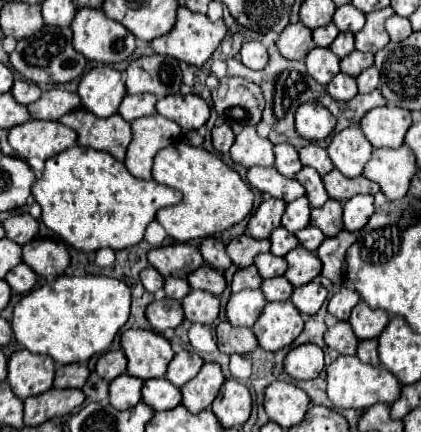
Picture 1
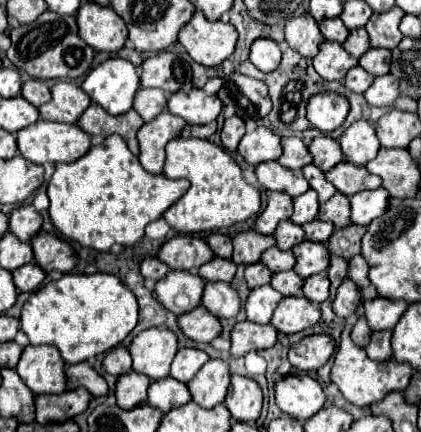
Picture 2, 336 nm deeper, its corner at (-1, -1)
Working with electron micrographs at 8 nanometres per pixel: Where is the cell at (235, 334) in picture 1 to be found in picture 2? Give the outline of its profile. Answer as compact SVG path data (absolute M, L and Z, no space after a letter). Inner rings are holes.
M237 322L231 330L231 356L241 358L247 352L257 352L271 348L277 342L277 332L271 324L255 324L255 322Z

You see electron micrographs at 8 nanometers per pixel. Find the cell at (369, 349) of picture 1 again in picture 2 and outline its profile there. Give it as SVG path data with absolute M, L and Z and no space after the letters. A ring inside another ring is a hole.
M383 330L383 332L373 332L371 334L371 342L365 348L367 356L371 360L389 360L391 358L391 330Z

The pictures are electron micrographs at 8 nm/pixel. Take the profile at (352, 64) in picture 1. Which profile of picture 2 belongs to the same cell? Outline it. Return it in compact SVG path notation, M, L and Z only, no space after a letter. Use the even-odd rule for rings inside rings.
M371 48L359 58L359 66L363 70L367 70L371 76L379 76L379 74L387 74L389 72L389 60L391 60L391 52L389 50Z

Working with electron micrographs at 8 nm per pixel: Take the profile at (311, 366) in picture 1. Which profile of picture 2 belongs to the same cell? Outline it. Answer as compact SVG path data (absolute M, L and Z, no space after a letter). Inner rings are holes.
M311 334L299 340L295 346L291 346L289 362L299 370L315 372L331 358L333 352L335 340L329 334Z

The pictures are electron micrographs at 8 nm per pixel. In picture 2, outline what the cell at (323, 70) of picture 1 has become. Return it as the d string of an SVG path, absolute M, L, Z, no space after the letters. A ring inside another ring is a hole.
M323 42L319 54L313 58L313 66L317 74L325 80L343 80L349 68L357 64L357 58L349 56L341 44Z

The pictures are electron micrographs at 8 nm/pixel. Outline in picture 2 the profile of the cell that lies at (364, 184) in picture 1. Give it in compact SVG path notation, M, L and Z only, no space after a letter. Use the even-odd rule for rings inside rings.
M341 162L331 168L325 178L345 196L353 196L359 190L375 190L381 186L381 178L367 172L365 166L353 166L349 162Z

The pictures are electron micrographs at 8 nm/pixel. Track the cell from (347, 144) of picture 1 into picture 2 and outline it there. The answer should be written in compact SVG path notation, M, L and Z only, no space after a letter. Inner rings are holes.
M365 120L351 124L339 138L343 156L347 162L355 166L365 166L379 152L379 140L375 136L375 128Z

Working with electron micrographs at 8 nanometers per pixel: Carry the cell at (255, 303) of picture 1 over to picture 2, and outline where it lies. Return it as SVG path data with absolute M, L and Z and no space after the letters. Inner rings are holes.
M269 284L251 290L251 294L249 294L247 302L245 302L247 320L257 322L257 324L269 324L271 314L277 308L281 298L283 296L277 290L273 290Z

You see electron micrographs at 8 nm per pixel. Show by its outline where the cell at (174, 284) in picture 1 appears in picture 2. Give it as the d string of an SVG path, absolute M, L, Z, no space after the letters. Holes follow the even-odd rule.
M169 270L165 278L155 284L155 294L161 304L175 316L193 310L201 302L205 280L195 272Z

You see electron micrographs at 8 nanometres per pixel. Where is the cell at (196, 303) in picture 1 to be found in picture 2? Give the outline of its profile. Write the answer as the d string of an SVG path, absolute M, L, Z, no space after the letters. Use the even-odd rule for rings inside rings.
M207 282L201 306L205 306L217 318L233 318L239 312L239 296L231 288L231 284Z

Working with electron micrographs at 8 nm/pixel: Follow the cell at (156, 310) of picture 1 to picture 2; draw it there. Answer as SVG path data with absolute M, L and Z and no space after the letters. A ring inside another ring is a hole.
M197 306L191 312L185 312L177 318L183 334L195 342L211 342L221 332L219 318L213 318L203 306Z

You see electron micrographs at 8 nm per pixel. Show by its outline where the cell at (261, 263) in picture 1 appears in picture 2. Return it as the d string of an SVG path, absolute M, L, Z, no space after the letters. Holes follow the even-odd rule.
M273 246L273 248L269 248L269 250L263 252L261 262L263 262L271 272L293 270L293 266L295 266L295 256L293 256L291 250L289 250L289 252L283 252L283 250L279 250L277 246Z

